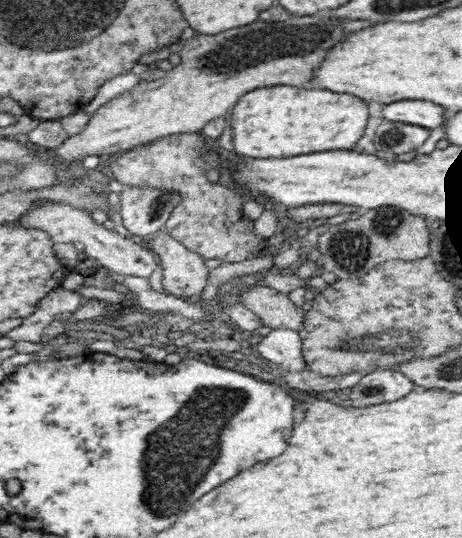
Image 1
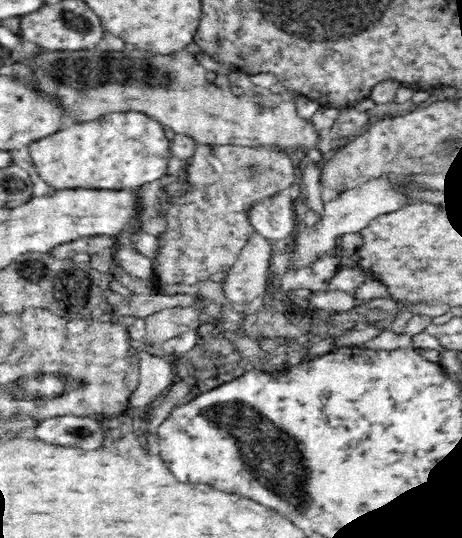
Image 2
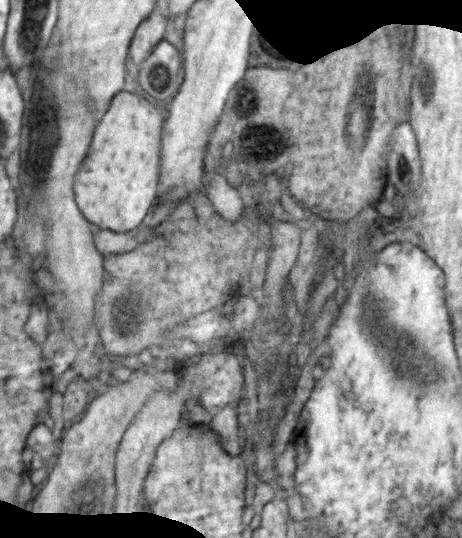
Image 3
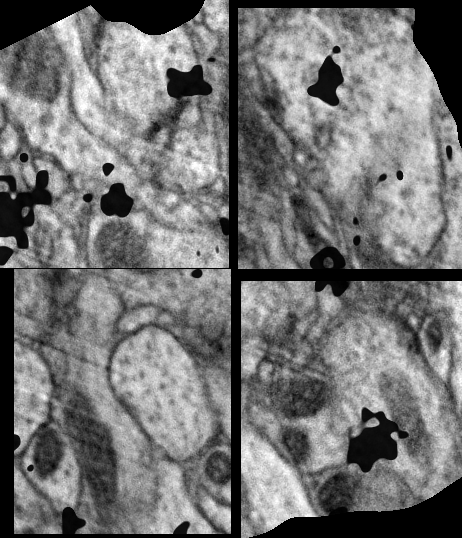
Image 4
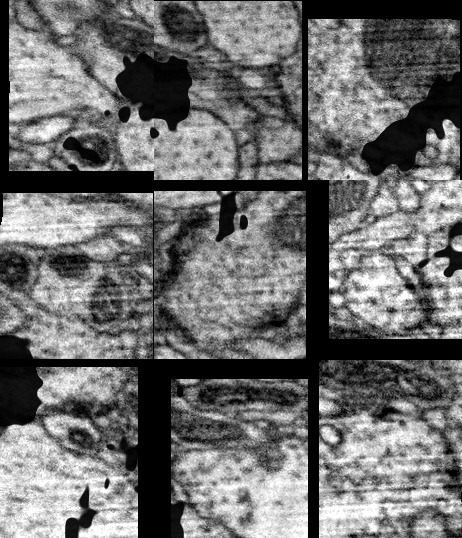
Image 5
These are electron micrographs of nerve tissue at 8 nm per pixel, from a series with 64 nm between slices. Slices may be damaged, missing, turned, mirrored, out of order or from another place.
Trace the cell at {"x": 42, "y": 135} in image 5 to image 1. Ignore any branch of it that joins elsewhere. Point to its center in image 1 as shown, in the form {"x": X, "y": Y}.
{"x": 426, "y": 115}

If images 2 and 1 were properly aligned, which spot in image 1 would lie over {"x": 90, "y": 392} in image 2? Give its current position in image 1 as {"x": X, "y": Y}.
{"x": 352, "y": 354}

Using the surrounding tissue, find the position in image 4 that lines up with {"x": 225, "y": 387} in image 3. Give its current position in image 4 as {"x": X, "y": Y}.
{"x": 198, "y": 153}

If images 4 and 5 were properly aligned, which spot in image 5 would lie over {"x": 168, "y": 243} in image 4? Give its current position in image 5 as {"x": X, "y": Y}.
{"x": 294, "y": 262}

